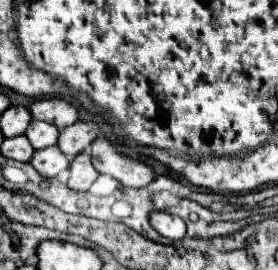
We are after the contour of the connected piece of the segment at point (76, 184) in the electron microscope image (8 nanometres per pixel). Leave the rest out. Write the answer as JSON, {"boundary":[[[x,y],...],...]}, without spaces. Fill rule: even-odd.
{"boundary":[[[82,152],[70,164],[70,178],[68,178],[66,186],[70,186],[70,190],[86,192],[98,176],[100,174],[94,170],[94,166],[90,162],[90,154],[88,152]]]}

